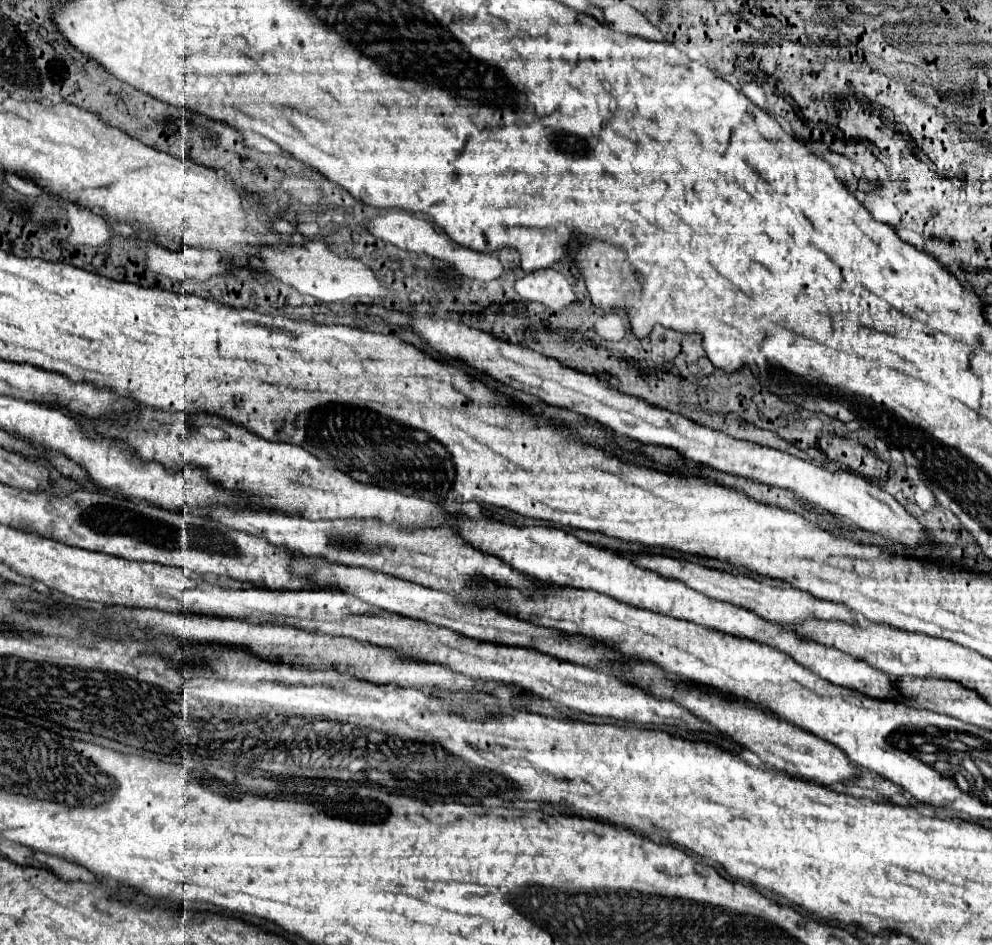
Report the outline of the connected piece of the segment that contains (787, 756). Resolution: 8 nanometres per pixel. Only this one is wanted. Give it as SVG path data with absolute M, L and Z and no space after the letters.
M651 664L631 668L629 672L623 674L623 678L627 682L637 684L637 686L649 688L655 696L675 698L685 708L689 708L693 714L707 720L711 726L715 726L719 732L733 738L743 748L749 748L761 760L769 762L777 770L783 770L787 774L801 774L801 776L807 776L809 780L817 780L825 786L829 786L833 782L849 782L849 780L861 776L861 768L855 766L849 760L849 756L845 756L845 752L841 752L841 748L837 748L835 744L829 744L827 740L821 740L821 738L813 736L809 730L799 728L791 722L781 720L781 718L773 718L773 716L769 716L765 712L759 712L755 708L745 708L737 702L725 702L715 694L703 694L699 688L691 688L683 682L669 680L667 676L663 678L663 672L657 670Z

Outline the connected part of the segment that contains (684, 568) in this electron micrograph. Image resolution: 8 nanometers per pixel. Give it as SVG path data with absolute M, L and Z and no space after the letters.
M639 554L633 558L639 566L649 568L659 572L661 576L667 578L675 578L685 582L689 588L709 596L709 598L717 598L717 600L725 600L731 604L737 604L741 608L747 608L751 612L755 612L757 616L789 626L789 624L799 624L801 620L805 620L805 616L817 616L817 620L841 620L845 624L859 624L857 618L853 616L853 612L849 608L845 608L843 604L833 604L827 600L819 600L809 596L807 592L801 592L797 588L791 588L787 584L779 584L779 582L755 582L749 576L733 576L727 572L719 572L719 570L711 570L711 568L703 568L699 564L689 564L677 558L669 558L669 556L651 556L651 554Z

